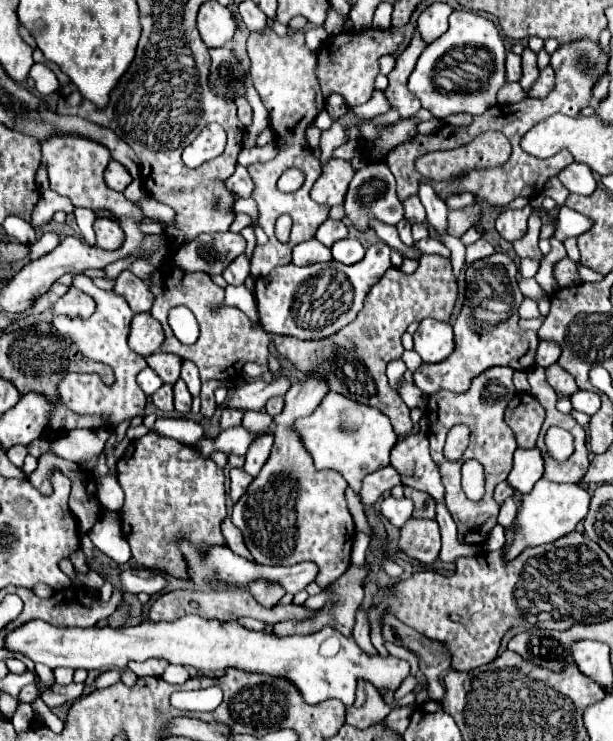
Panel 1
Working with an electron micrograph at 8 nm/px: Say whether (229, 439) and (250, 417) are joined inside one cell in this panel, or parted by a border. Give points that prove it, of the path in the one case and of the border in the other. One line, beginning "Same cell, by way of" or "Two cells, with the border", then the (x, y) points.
Two cells, with the border (242, 425), (244, 426), (244, 429), (253, 431), (254, 433), (259, 433), (264, 432), (273, 423)

